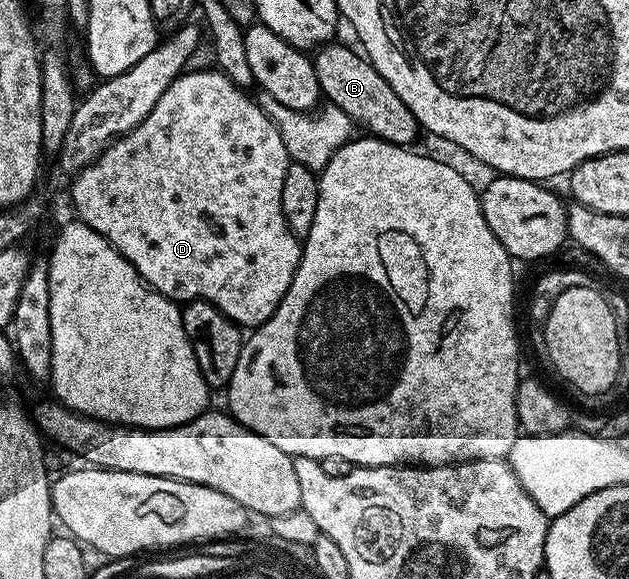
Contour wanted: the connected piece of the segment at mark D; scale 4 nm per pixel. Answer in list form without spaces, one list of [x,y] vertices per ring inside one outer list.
[[[218,69],[191,70],[184,70],[182,75],[175,78],[173,85],[169,85],[169,89],[161,93],[161,101],[153,105],[153,113],[149,113],[149,117],[145,117],[141,125],[114,139],[88,167],[70,180],[71,203],[79,214],[76,215],[78,222],[89,225],[98,235],[114,245],[130,261],[133,269],[137,269],[137,273],[152,291],[159,291],[166,299],[176,301],[204,299],[217,305],[217,309],[221,309],[221,313],[239,324],[240,328],[254,329],[269,321],[269,317],[285,297],[299,264],[301,239],[291,232],[281,209],[281,184],[285,181],[289,156],[277,125],[262,111],[254,98],[247,96],[250,94],[244,88],[229,81],[229,77],[225,77]]]

